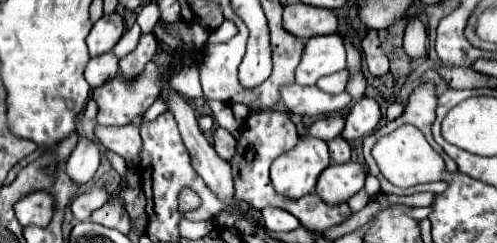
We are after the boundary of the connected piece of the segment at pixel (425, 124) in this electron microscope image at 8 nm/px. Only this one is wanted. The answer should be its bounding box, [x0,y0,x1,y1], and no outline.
[363,83,457,195]

